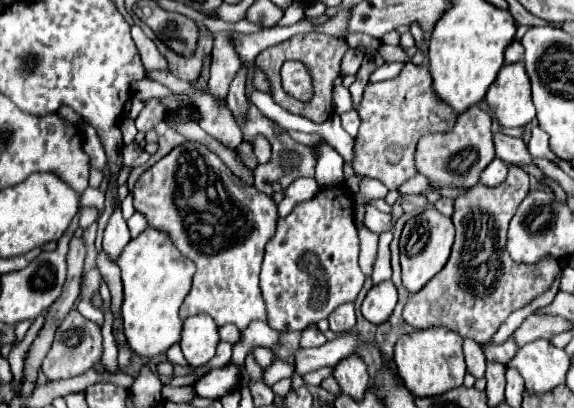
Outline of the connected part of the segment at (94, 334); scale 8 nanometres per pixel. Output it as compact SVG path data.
M72 310L62 322L62 328L58 328L58 336L54 338L54 344L42 362L42 372L50 380L72 378L72 376L84 374L86 370L94 368L100 362L102 350L104 350L102 348L102 328L96 322L86 320L78 310Z

